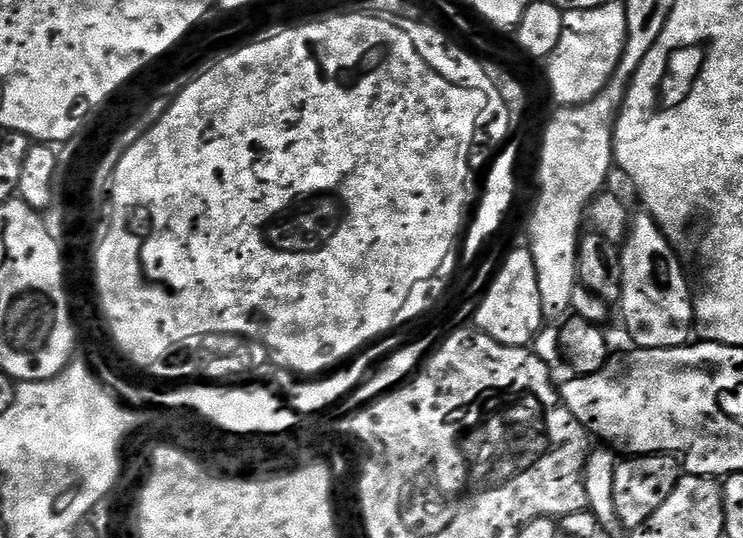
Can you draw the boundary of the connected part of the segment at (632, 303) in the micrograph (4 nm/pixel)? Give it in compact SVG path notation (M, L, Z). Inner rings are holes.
M647 214L632 216L627 239L620 248L622 266L622 294L618 301L620 312L624 315L624 328L628 331L631 342L638 348L666 350L680 348L689 343L694 336L694 292L688 289L688 280L684 277L684 268L676 257L677 249L668 241L664 231L654 217Z

